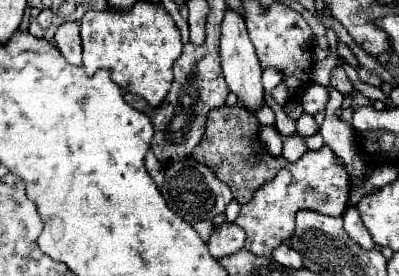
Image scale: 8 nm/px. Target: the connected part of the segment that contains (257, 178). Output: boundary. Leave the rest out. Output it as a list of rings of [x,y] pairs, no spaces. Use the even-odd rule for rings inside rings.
[[[239,103],[239,105],[223,105],[217,109],[211,109],[207,115],[207,127],[205,127],[205,135],[199,141],[199,145],[193,149],[193,159],[197,159],[199,163],[209,165],[215,175],[227,183],[233,191],[233,197],[243,205],[247,203],[255,189],[259,189],[263,183],[271,181],[271,177],[275,177],[275,173],[287,165],[285,157],[271,157],[263,143],[259,141],[259,121]]]

